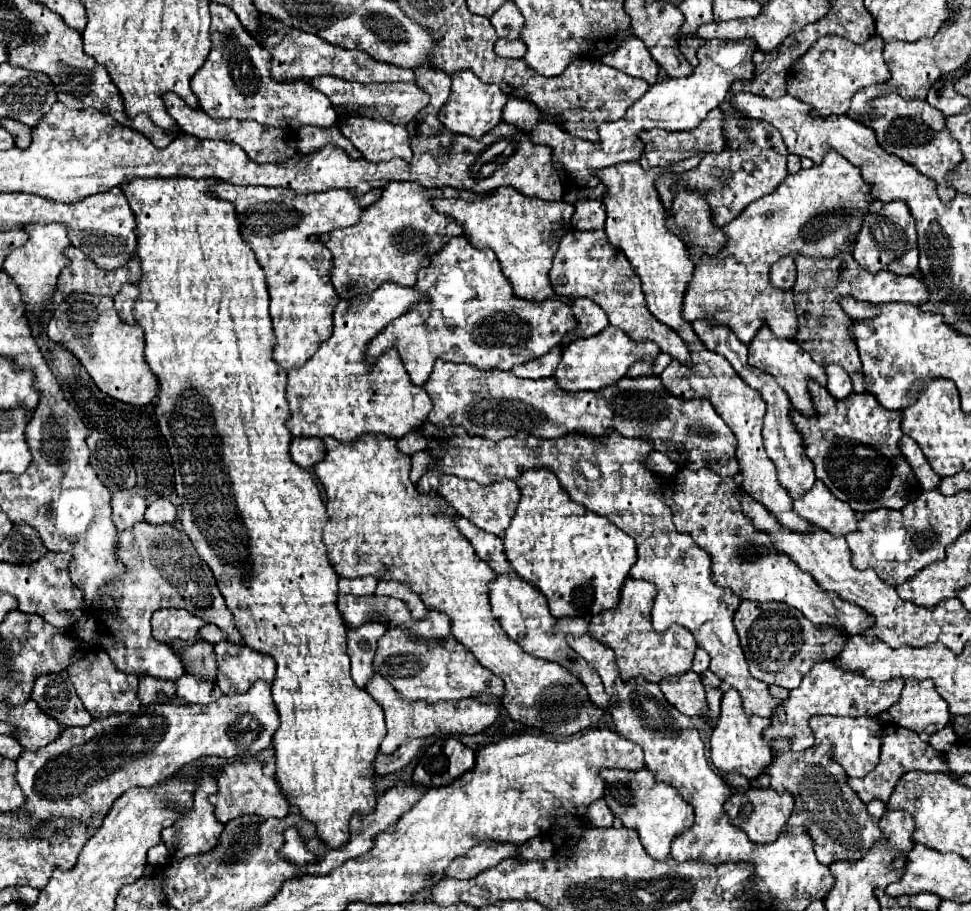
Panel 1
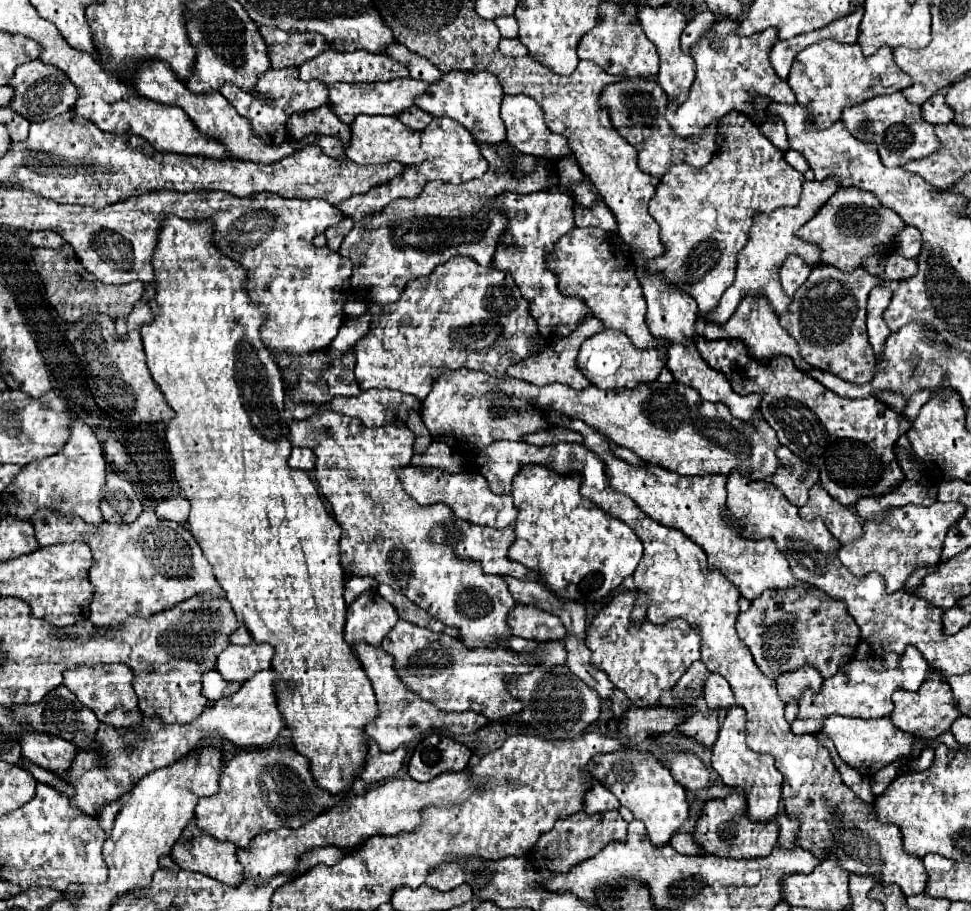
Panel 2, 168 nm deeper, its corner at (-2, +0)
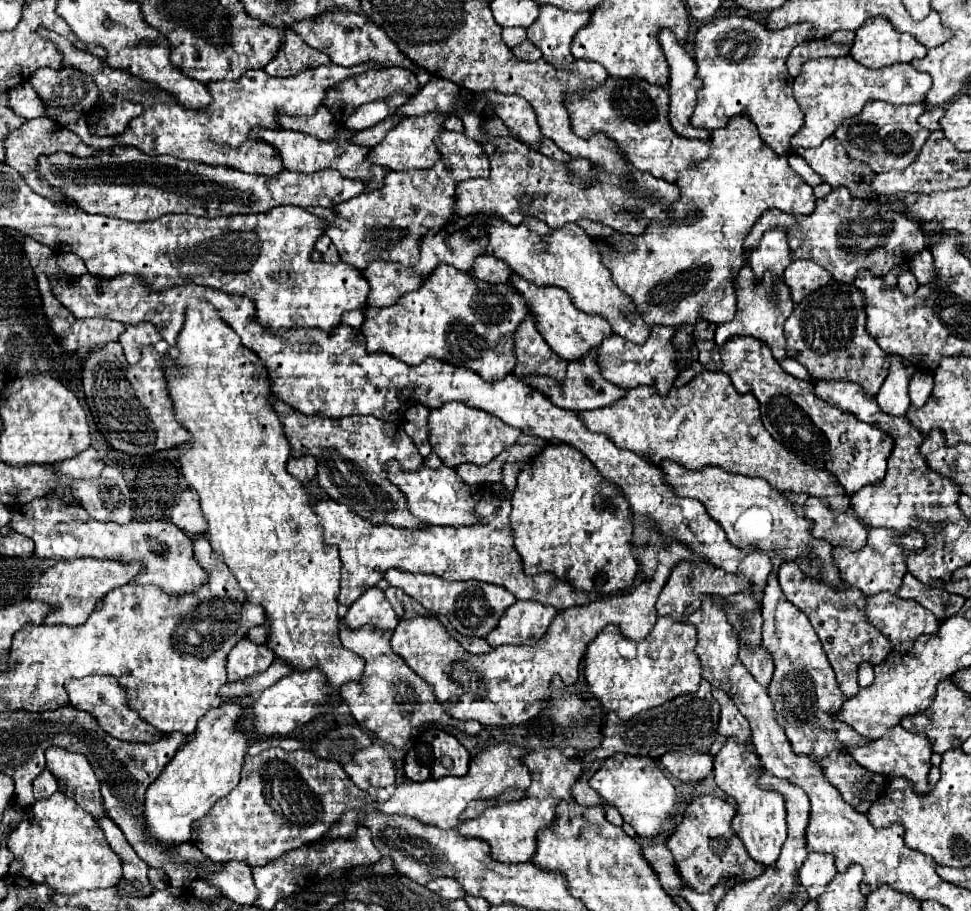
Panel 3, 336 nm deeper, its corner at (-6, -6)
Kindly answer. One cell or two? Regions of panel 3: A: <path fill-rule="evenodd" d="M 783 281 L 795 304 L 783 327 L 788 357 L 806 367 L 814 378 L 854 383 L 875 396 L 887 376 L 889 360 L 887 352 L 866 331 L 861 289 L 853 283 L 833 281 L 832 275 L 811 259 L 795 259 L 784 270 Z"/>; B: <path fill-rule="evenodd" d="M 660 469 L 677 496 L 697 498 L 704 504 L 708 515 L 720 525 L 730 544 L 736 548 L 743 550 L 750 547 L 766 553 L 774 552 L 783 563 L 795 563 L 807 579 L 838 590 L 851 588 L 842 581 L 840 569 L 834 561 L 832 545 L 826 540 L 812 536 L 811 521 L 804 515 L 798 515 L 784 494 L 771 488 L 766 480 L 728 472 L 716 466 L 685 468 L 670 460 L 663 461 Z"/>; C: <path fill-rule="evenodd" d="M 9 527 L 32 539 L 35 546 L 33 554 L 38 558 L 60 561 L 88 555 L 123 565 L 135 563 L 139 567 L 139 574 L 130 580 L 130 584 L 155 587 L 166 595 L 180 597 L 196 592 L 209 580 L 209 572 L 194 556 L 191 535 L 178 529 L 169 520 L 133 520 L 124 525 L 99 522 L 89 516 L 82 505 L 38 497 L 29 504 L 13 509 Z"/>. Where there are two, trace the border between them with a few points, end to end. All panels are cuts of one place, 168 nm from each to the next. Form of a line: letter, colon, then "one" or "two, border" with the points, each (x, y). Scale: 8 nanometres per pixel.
A: two, border (832, 281), (821, 285), (795, 304)
B: one
C: one

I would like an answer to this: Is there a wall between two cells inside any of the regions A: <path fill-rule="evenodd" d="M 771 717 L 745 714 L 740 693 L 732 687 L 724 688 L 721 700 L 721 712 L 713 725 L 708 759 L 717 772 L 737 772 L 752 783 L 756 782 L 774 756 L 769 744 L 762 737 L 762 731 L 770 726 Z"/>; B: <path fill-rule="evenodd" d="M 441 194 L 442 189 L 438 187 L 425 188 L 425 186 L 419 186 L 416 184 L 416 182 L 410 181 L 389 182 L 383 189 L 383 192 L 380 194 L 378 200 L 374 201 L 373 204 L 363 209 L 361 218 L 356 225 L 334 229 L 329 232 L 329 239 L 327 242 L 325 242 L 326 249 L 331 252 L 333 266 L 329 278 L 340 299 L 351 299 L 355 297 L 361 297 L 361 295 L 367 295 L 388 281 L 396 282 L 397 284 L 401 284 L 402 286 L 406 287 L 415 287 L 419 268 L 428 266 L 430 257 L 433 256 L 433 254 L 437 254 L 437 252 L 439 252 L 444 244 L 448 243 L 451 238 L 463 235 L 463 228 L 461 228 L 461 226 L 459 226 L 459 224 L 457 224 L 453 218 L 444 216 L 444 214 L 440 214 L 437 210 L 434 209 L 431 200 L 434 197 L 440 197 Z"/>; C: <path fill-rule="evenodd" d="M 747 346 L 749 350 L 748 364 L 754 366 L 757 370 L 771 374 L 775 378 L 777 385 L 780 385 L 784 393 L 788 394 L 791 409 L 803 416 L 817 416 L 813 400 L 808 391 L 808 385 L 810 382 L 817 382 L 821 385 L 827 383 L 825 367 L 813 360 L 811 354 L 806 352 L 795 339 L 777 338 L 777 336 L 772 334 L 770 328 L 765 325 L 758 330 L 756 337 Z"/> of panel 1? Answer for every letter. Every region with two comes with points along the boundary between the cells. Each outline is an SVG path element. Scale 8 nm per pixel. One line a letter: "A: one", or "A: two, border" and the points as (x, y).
A: one
B: one
C: one

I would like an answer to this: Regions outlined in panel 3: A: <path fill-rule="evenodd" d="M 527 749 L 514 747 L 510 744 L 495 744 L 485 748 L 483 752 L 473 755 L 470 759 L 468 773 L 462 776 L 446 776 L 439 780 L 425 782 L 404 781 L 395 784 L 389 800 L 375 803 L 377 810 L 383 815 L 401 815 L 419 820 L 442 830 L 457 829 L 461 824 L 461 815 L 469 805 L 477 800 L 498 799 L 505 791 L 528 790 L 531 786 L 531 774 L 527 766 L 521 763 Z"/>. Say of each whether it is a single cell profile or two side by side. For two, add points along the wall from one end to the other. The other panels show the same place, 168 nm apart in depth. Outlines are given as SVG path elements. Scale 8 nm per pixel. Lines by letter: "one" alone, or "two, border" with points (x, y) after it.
A: one

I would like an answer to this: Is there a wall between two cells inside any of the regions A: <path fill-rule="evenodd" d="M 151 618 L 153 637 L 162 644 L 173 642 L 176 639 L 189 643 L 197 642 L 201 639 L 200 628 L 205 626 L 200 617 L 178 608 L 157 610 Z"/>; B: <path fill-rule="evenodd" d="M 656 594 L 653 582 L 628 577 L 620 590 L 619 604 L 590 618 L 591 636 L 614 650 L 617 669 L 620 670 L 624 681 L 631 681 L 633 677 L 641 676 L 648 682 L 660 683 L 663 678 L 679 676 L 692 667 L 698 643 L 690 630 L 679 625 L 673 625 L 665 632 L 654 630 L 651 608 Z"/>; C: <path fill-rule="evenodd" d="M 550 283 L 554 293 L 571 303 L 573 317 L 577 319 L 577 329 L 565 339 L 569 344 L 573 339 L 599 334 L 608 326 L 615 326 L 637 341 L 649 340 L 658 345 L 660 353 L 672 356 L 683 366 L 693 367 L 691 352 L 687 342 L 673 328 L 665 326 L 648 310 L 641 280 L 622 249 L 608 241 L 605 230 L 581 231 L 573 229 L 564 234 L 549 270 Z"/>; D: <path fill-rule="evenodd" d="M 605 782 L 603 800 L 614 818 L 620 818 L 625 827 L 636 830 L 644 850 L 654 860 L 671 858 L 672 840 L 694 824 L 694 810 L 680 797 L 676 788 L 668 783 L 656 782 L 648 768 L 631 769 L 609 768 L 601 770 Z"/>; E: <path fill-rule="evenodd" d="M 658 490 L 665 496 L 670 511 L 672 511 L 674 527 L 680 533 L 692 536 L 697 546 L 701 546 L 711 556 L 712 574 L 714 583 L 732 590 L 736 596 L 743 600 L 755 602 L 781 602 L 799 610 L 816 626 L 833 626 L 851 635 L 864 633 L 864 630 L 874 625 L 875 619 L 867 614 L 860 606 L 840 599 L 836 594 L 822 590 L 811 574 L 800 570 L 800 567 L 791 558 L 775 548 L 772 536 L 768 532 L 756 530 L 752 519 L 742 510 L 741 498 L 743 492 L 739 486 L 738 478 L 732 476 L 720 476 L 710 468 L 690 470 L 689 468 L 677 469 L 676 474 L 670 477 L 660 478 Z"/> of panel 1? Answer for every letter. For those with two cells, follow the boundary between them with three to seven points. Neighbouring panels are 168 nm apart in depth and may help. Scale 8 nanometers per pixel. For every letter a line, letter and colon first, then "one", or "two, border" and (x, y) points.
A: one
B: one
C: two, border (570, 302), (576, 297), (589, 297), (607, 316), (610, 325)
D: one
E: one

